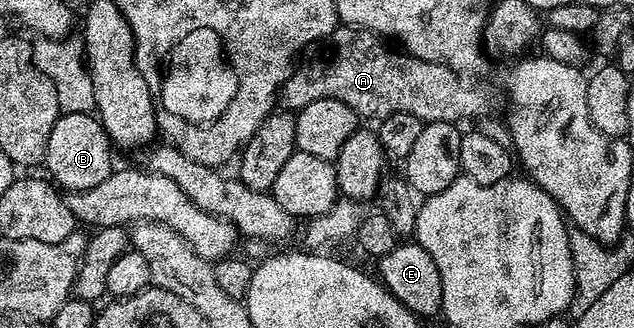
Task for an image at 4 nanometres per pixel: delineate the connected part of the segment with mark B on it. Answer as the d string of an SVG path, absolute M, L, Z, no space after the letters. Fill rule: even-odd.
M61 113L54 123L54 131L50 131L50 143L46 143L46 155L43 168L48 169L47 176L61 190L68 193L86 191L90 187L98 187L102 179L112 173L114 146L108 138L99 116L92 113Z

